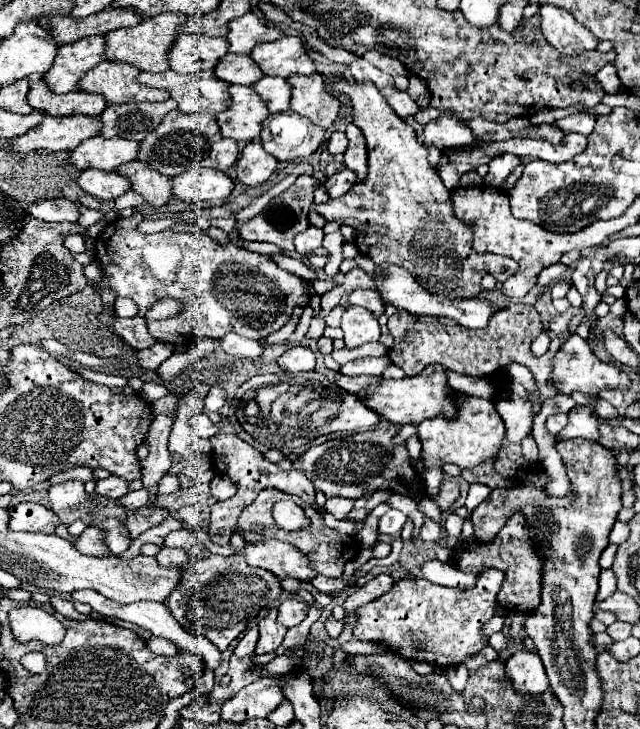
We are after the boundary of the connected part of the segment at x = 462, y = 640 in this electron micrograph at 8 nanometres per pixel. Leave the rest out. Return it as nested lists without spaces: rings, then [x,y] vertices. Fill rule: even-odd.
[[[497,569],[483,571],[471,591],[441,587],[427,579],[401,579],[395,589],[357,609],[353,635],[361,641],[385,641],[393,653],[407,661],[423,659],[435,667],[457,665],[487,645],[481,627],[495,615],[501,583],[503,573]]]

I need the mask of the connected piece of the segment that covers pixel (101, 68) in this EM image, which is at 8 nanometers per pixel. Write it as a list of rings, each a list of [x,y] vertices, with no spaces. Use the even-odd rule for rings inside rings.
[[[101,61],[99,65],[95,65],[95,69],[89,69],[89,73],[85,73],[85,77],[79,81],[79,89],[103,95],[109,105],[169,99],[167,91],[137,83],[137,75],[139,69],[133,65]]]

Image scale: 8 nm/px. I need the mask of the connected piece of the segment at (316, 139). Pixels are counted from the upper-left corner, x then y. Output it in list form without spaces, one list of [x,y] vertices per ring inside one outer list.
[[[285,111],[269,115],[261,129],[261,145],[277,161],[301,161],[315,153],[323,141],[325,131],[309,119]]]

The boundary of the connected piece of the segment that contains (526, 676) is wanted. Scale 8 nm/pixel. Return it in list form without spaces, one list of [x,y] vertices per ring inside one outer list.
[[[517,651],[515,655],[511,655],[505,663],[505,675],[511,679],[513,689],[517,689],[519,693],[537,695],[549,689],[549,679],[537,653]]]

